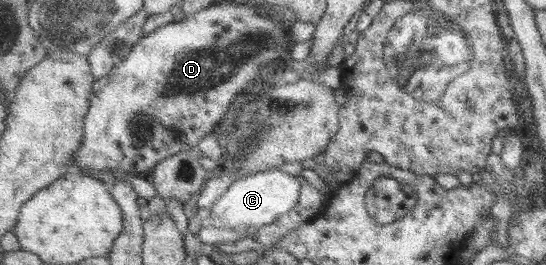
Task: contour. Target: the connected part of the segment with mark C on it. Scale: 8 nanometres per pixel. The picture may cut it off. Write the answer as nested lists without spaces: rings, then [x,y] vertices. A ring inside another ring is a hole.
[[[279,168],[239,178],[213,207],[214,225],[224,229],[249,226],[256,231],[277,222],[282,215],[291,213],[301,201],[301,189],[303,185],[296,176]]]

